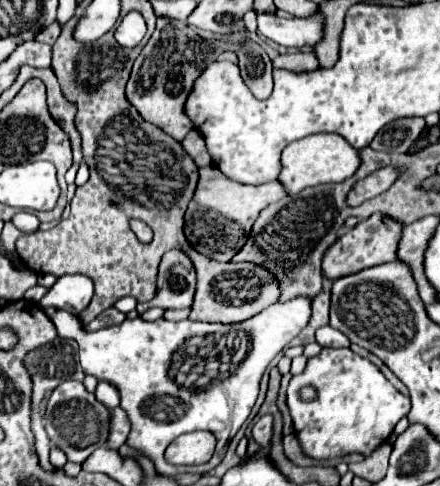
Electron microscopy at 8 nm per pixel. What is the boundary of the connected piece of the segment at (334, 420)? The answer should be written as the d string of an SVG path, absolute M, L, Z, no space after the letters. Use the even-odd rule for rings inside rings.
M322 348L318 356L310 358L304 372L292 376L286 404L302 452L314 460L332 460L356 452L370 456L410 412L410 398L402 396L376 364L354 354L350 348ZM306 384L316 386L318 400L298 400L298 390Z

